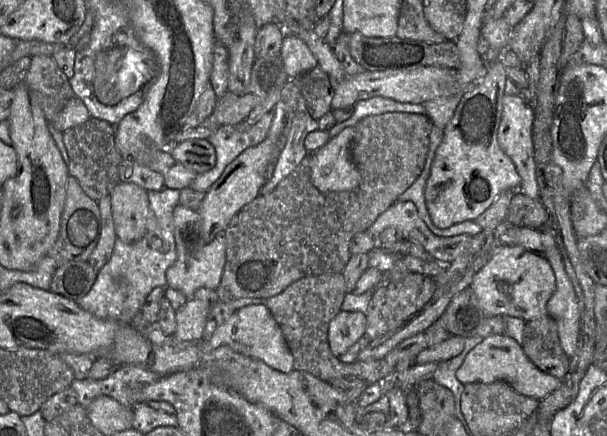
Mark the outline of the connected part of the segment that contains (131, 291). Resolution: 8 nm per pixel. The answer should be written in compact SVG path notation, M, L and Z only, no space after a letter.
M163 188L161 191L147 192L149 206L155 215L157 227L148 231L140 240L126 244L116 239L109 261L98 271L97 278L90 291L78 305L97 318L130 323L140 313L146 297L156 287L167 285L166 271L177 258L175 236L173 232L173 211L179 204L180 191Z

